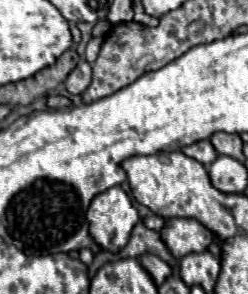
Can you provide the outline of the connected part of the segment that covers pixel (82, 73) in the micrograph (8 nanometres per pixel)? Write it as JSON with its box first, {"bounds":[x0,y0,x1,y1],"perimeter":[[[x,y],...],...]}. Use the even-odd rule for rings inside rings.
{"bounds":[64,61,92,95],"perimeter":[[[80,61],[78,67],[68,75],[64,85],[66,85],[68,93],[82,95],[84,89],[90,85],[90,81],[92,81],[92,69],[90,69],[90,65],[86,61]]]}

